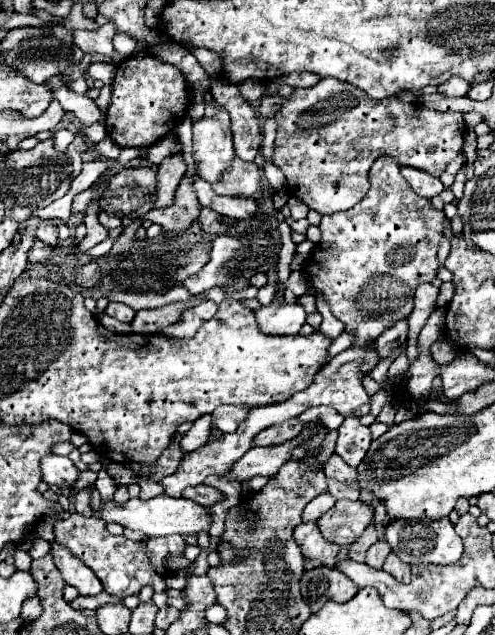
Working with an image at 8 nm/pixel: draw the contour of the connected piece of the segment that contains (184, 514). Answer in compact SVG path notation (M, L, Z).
M155 496L151 500L141 500L141 498L129 498L127 504L117 506L113 500L111 502L103 502L103 510L101 510L101 520L105 522L119 522L125 528L137 530L141 534L145 534L147 538L153 536L169 536L169 534L191 534L197 536L199 532L209 532L211 522L213 522L213 514L209 512L209 508L187 500L187 498L171 498L171 496Z

